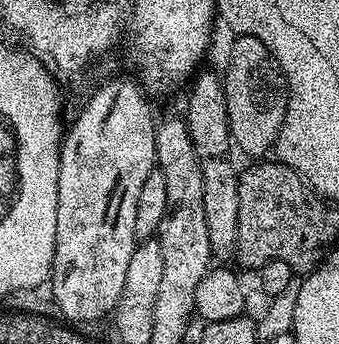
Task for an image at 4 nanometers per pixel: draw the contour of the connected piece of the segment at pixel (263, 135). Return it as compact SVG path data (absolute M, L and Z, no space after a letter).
M237 36L230 47L230 56L226 59L226 75L221 76L222 88L226 94L228 125L233 146L246 155L262 157L266 150L278 142L278 134L286 116L288 88L278 70L278 64L270 51L256 37Z

